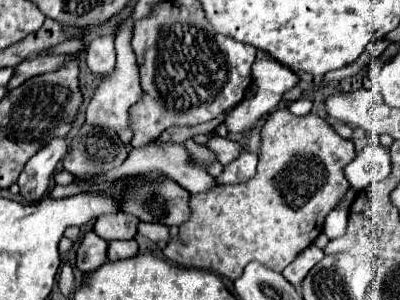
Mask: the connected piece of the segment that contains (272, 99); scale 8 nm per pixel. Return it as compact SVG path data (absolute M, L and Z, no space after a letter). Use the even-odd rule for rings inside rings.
M256 61L252 65L252 77L256 83L256 95L252 99L240 101L238 107L228 115L228 131L238 133L240 129L252 127L254 119L270 113L284 97L286 91L296 87L300 77L292 69L278 61Z

